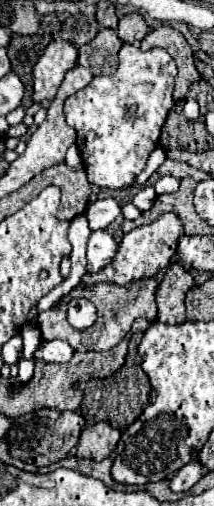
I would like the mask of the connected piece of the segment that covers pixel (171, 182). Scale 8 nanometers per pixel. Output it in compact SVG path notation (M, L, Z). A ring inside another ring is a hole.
M160 177L160 179L154 183L154 191L156 191L156 195L174 193L174 191L178 191L178 187L180 187L180 181L174 179L174 177Z

